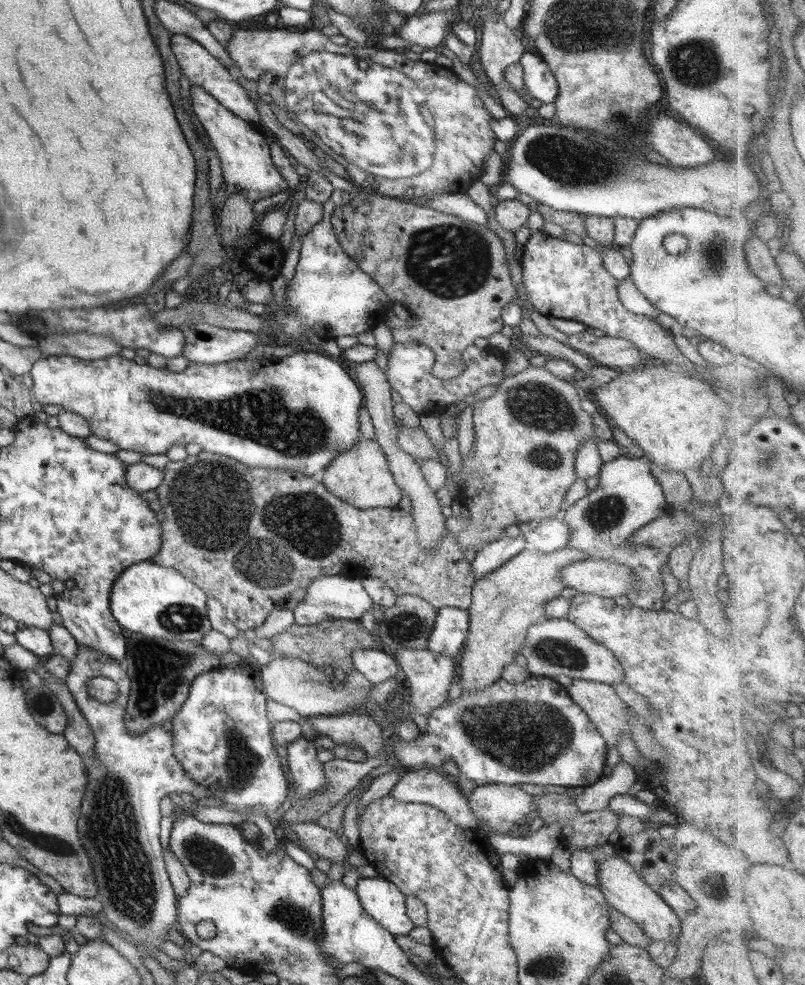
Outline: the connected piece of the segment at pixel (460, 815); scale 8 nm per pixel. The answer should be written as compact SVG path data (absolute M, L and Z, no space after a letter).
M426 768L416 771L410 770L394 784L389 794L398 802L416 802L434 806L434 808L442 810L444 814L448 814L448 819L458 827L472 831L478 830L478 820L473 816L474 812L468 804L467 797L462 794L457 780L454 780L452 776L448 776L446 772Z

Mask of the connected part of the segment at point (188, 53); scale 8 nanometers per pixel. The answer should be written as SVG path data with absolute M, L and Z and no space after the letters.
M172 34L170 36L170 49L172 49L174 57L176 57L180 65L181 73L189 78L191 84L201 86L208 94L220 102L222 106L225 106L232 114L238 116L238 118L243 118L246 122L259 126L258 106L250 100L246 89L236 81L232 71L226 69L212 53L209 53L193 38L183 34Z

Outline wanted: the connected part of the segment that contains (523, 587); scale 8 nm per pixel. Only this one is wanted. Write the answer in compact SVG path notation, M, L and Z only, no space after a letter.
M566 547L553 553L524 550L494 572L476 579L472 587L471 605L466 610L468 634L462 660L458 664L464 692L483 690L501 678L502 669L520 654L528 628L546 621L546 602L560 597L564 589L562 568L570 566L570 562L586 559L590 559L590 555L576 547Z

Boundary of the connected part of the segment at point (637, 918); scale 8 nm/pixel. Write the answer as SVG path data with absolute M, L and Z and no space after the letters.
M615 852L613 856L605 857L604 862L598 863L598 885L608 904L636 922L651 941L677 942L683 916L670 908L624 857Z

